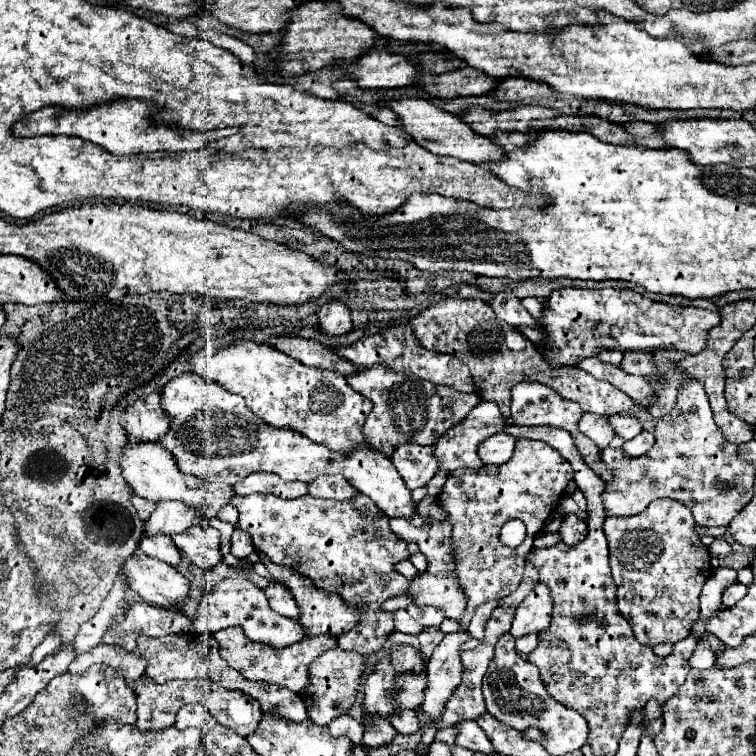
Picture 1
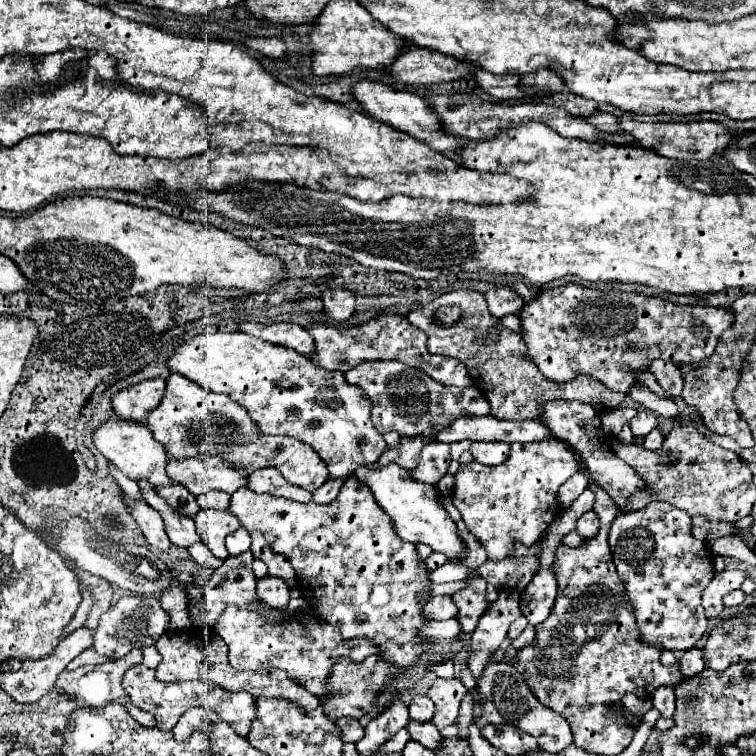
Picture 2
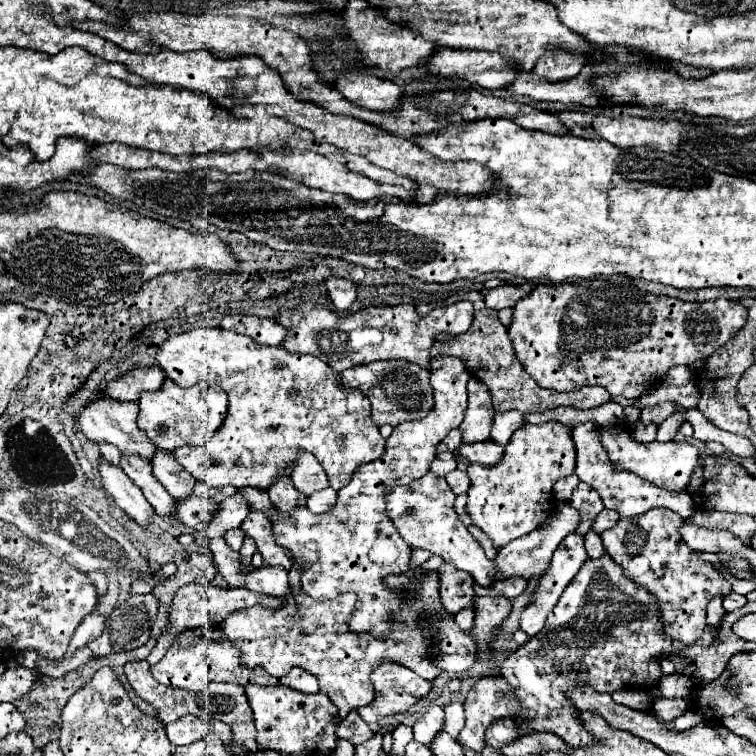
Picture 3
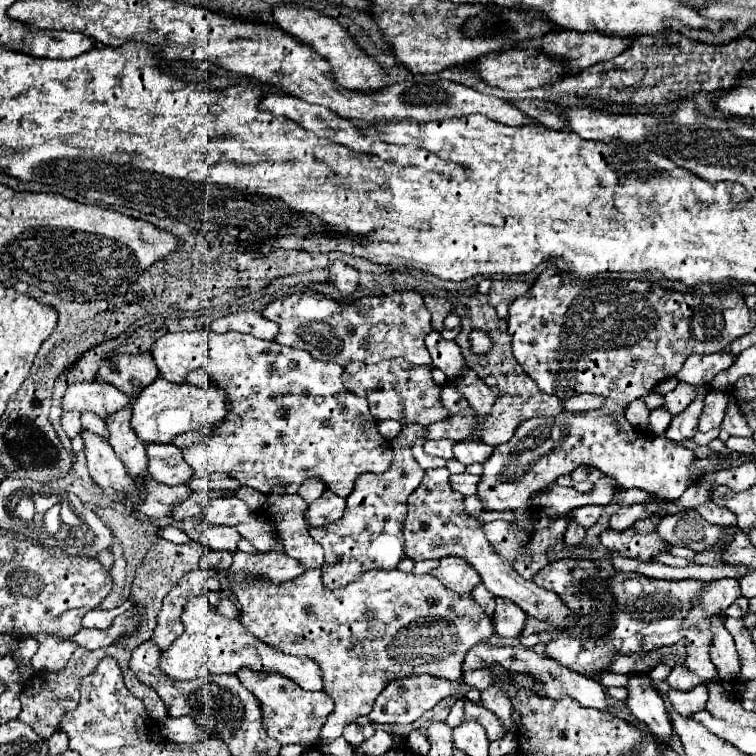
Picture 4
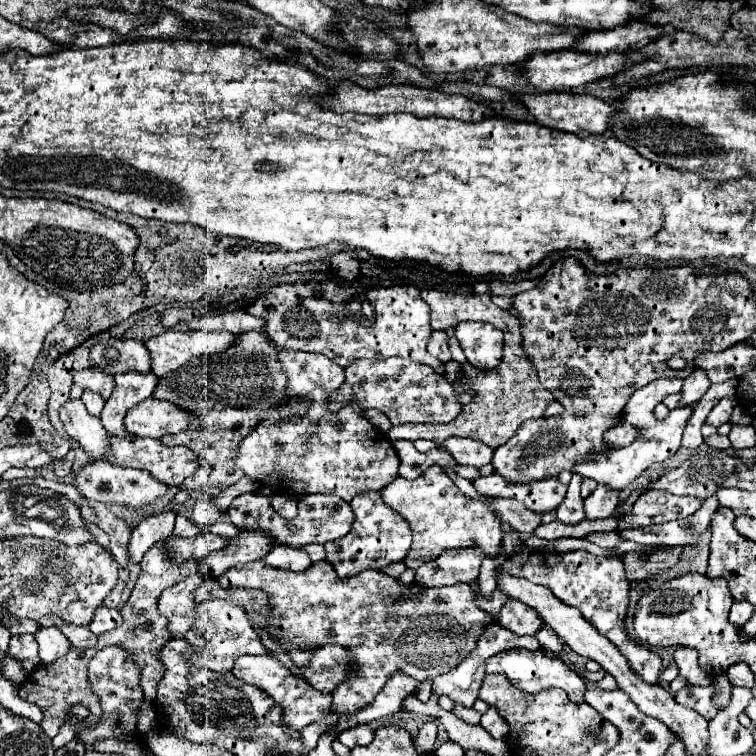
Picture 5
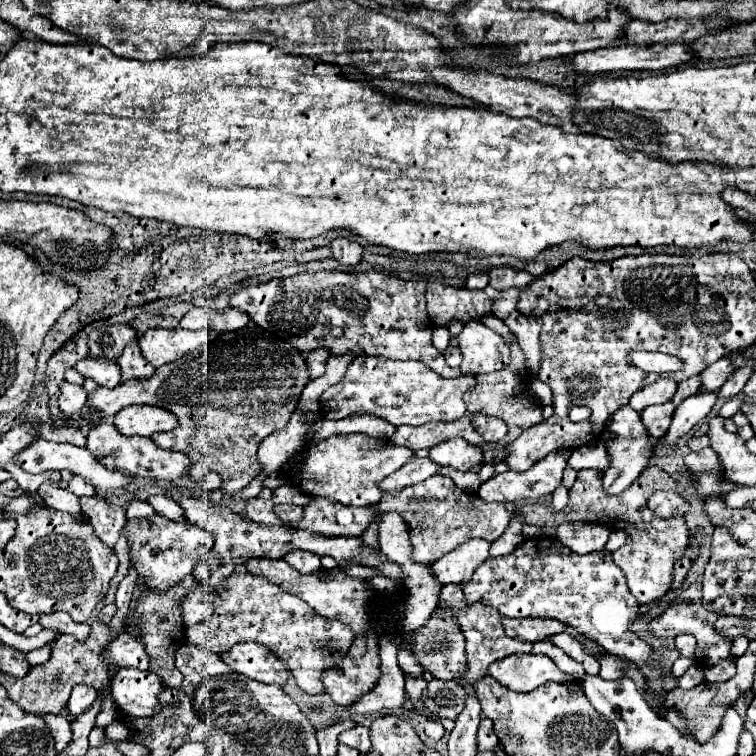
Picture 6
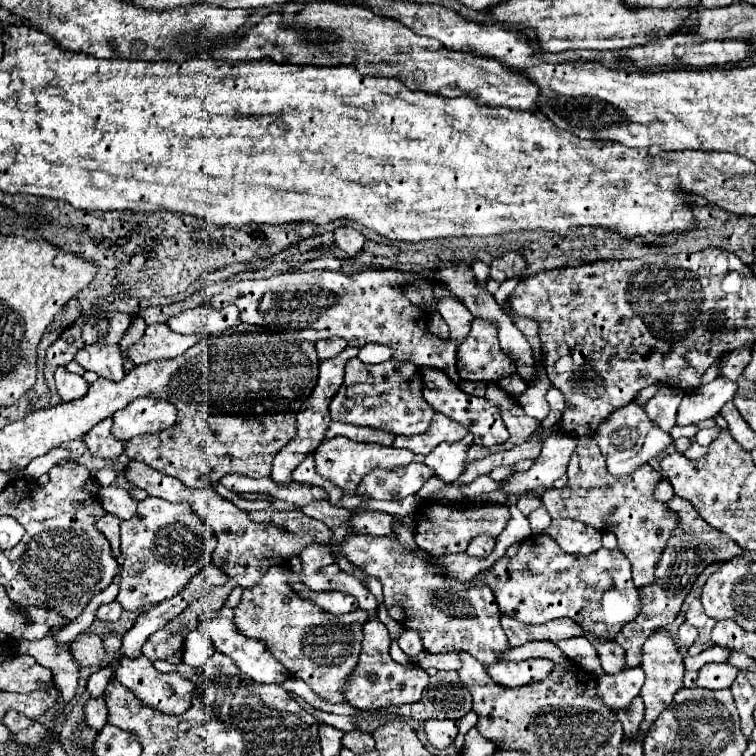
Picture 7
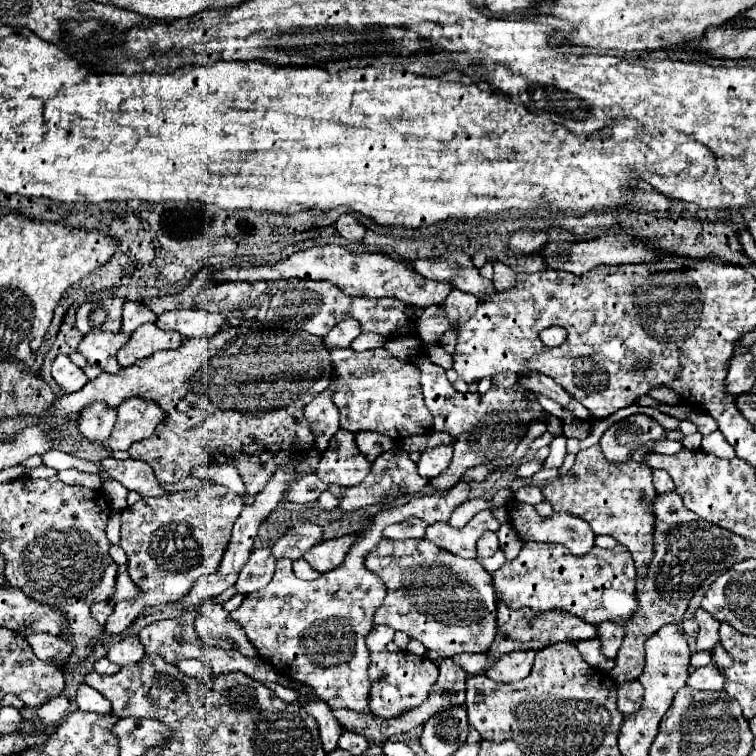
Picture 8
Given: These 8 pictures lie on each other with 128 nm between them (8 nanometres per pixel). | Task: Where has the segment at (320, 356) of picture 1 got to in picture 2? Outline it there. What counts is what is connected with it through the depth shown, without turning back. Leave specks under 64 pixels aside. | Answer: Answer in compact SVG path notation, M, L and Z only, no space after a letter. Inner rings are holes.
M240 322L238 330L256 338L262 338L270 344L278 344L284 348L292 348L298 354L312 354L314 348L314 340L312 336L298 324L258 324L258 322Z

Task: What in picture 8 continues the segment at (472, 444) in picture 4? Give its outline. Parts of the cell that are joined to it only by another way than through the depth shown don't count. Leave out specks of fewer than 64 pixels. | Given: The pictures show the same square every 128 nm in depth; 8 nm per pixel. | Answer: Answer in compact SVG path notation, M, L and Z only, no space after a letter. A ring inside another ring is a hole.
M440 446L440 448L430 448L424 450L420 460L418 460L418 474L424 478L434 478L440 476L448 468L452 460L452 446Z

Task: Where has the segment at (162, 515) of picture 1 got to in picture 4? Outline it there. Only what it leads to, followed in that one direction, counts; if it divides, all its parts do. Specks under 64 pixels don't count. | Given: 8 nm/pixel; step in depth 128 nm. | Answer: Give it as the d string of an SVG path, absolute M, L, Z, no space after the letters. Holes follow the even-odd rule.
M146 444L148 474L168 486L188 484L192 468L182 456L182 450L172 444Z

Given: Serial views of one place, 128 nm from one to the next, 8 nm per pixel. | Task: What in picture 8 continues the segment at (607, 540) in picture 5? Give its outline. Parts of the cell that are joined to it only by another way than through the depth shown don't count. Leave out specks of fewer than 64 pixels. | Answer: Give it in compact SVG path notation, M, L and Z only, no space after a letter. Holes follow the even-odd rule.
M512 500L508 504L508 518L510 518L516 534L524 542L556 542L556 544L564 544L574 556L584 556L594 546L594 536L596 534L592 532L590 524L586 520L582 520L580 516L572 516L572 514L566 514L566 512L552 512L550 516L540 516L534 506Z

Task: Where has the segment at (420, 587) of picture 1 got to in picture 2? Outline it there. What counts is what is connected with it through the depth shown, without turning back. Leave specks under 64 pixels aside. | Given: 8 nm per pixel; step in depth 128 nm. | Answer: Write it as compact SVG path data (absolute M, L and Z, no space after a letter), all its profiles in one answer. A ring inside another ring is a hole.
M468 534L464 540L468 542L468 560L462 560L460 564L476 570L480 564L484 564L488 560L488 556L486 556L482 544L478 544L478 538L474 534ZM470 576L468 584L470 586L466 590L452 594L452 598L456 600L456 606L460 610L456 618L462 626L462 630L474 632L480 616L488 610L488 600L486 600L486 588L482 588L482 584L476 586L476 576Z

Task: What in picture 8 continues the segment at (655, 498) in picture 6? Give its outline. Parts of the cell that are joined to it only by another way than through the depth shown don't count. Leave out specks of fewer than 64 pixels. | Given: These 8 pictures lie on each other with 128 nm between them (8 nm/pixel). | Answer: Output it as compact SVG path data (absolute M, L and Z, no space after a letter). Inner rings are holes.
M654 470L652 472L652 482L654 482L656 492L672 492L674 490L674 482L668 476L668 472L664 472L664 470Z

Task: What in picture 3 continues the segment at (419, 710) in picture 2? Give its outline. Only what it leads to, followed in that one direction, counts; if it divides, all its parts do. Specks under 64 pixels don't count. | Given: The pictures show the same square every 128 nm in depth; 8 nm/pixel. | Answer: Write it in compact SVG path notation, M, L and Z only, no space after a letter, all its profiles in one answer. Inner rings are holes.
M430 706L428 712L424 712L420 720L414 724L414 740L430 746L442 730L444 730L444 708Z

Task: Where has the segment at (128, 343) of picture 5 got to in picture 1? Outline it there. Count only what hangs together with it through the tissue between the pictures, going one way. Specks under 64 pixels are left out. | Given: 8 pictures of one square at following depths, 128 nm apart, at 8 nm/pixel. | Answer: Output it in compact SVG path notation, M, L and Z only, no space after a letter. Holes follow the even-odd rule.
M152 392L146 398L136 400L120 416L128 440L154 440L168 430L168 418L160 406L160 392Z

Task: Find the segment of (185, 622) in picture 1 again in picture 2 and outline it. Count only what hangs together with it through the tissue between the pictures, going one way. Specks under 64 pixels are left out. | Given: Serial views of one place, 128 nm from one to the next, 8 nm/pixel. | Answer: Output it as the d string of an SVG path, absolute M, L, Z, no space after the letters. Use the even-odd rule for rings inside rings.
M122 596L108 612L102 614L94 634L94 648L98 654L112 660L126 656L132 648L150 646L150 640L158 640L168 630L168 614L162 610L156 596Z

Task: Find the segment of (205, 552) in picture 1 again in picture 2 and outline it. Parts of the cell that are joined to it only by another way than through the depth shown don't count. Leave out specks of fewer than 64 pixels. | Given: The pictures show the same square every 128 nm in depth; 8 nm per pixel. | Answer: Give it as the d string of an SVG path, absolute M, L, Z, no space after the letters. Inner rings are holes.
M140 480L138 486L140 486L140 492L142 492L142 498L154 510L160 512L160 516L164 520L164 526L166 526L166 534L168 534L168 538L170 538L172 544L188 548L190 544L200 542L200 536L196 532L196 524L194 524L192 518L176 512L164 498L158 496L158 492L146 480Z

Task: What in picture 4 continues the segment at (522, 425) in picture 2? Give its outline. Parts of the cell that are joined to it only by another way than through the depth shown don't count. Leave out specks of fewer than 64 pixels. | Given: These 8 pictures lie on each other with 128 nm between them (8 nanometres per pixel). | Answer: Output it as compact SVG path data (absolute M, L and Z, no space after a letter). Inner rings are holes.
M426 440L424 452L430 456L440 456L444 460L450 460L454 456L452 446L454 446L452 440Z

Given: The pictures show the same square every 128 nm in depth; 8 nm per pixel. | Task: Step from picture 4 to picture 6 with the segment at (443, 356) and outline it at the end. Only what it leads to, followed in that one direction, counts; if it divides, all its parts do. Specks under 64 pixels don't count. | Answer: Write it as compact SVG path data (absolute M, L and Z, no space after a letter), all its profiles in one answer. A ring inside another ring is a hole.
M442 326L434 328L434 334L432 334L432 340L434 340L436 348L438 348L440 352L444 352L444 350L448 348L448 342L450 342L450 332L448 332L448 328L442 328Z

